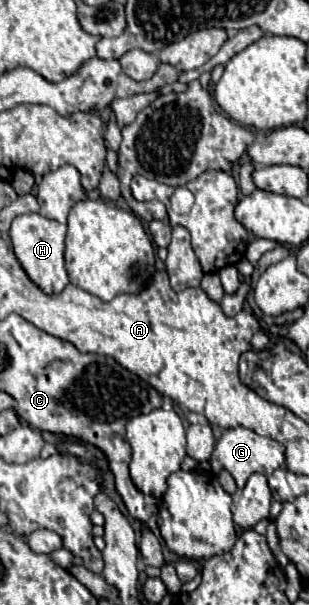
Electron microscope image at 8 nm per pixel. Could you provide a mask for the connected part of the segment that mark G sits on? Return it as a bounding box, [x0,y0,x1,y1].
[211,426,285,488]

